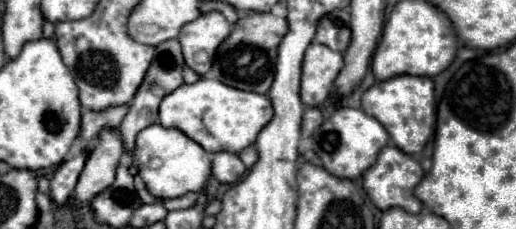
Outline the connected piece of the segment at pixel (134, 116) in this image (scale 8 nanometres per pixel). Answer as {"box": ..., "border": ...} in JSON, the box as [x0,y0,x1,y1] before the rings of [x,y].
{"box":[120,40,184,158],"border":[[[168,40],[168,42],[162,42],[156,46],[156,60],[150,64],[148,68],[148,74],[142,82],[142,86],[138,88],[132,104],[130,104],[130,110],[126,114],[126,118],[122,120],[120,124],[120,138],[122,138],[122,144],[124,144],[124,150],[126,154],[132,158],[134,154],[134,148],[136,148],[136,136],[140,130],[144,130],[146,126],[150,124],[156,124],[158,120],[158,108],[160,108],[160,102],[164,96],[168,96],[170,92],[174,92],[176,88],[180,88],[184,84],[182,80],[182,66],[184,66],[184,58],[182,58],[182,50],[180,50],[180,42],[178,40]]]}

